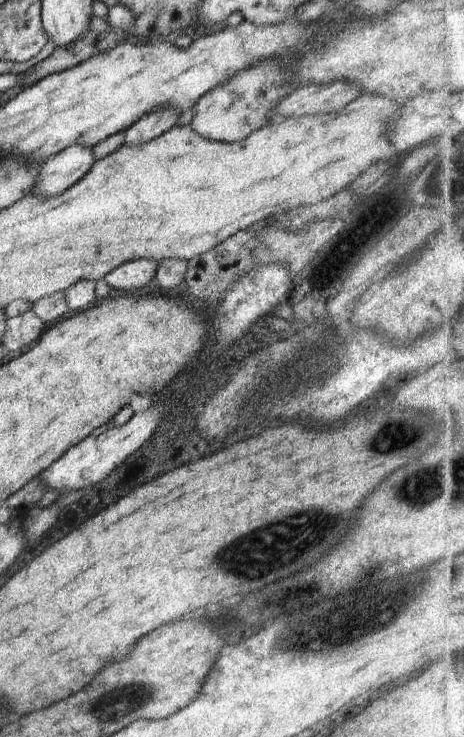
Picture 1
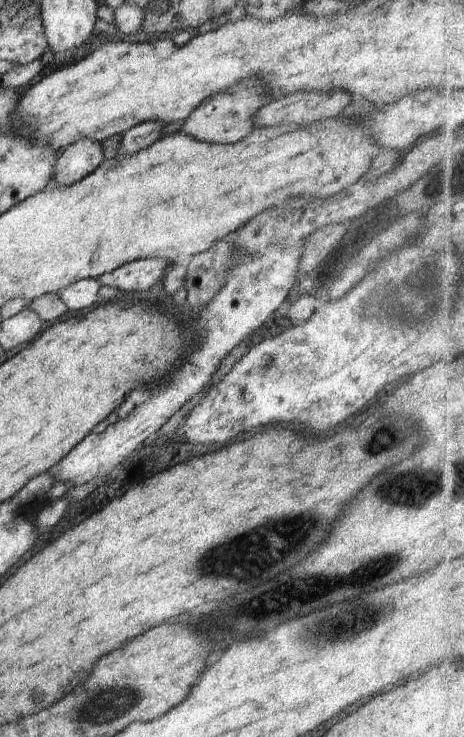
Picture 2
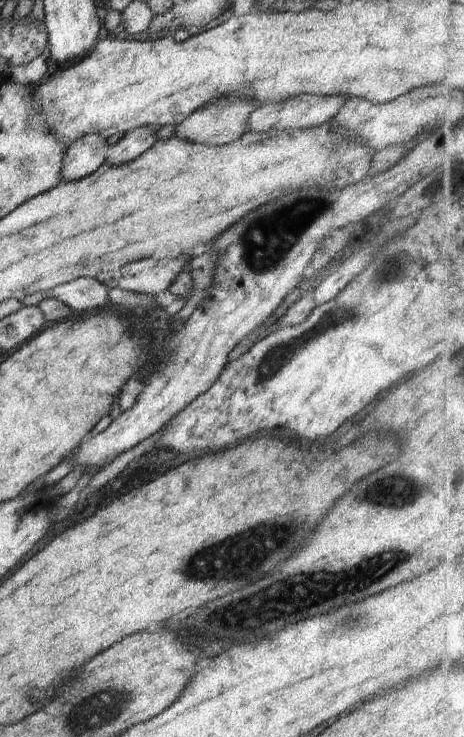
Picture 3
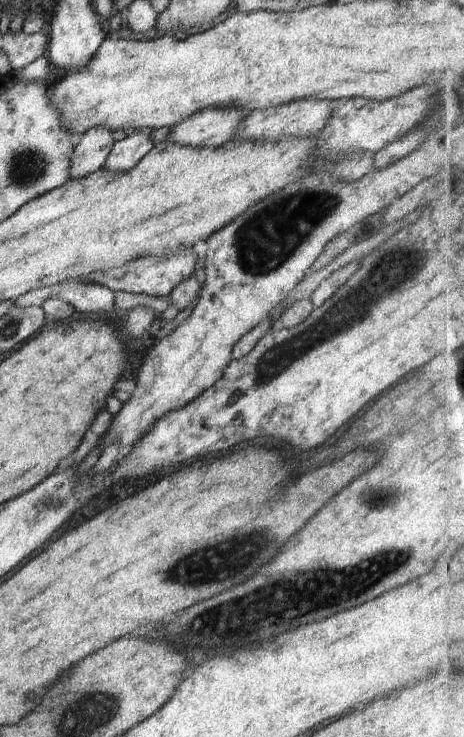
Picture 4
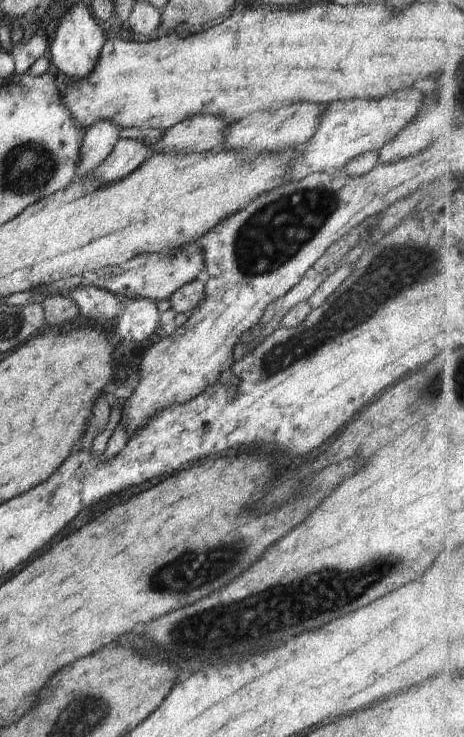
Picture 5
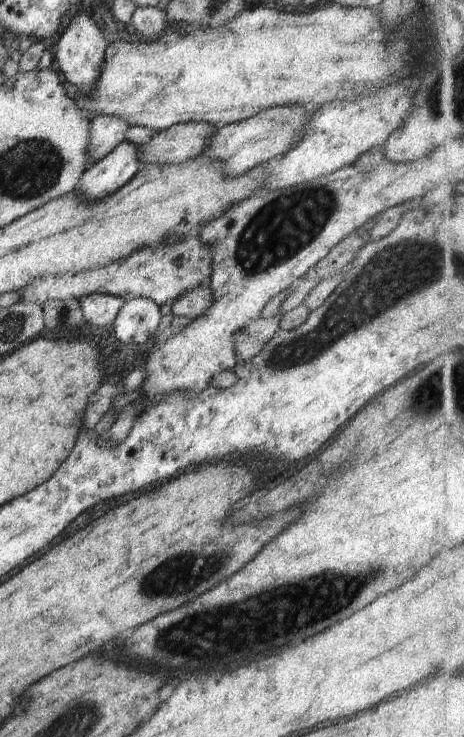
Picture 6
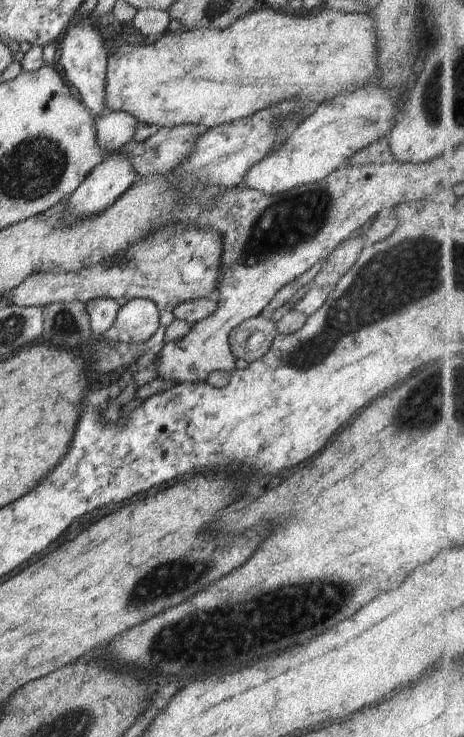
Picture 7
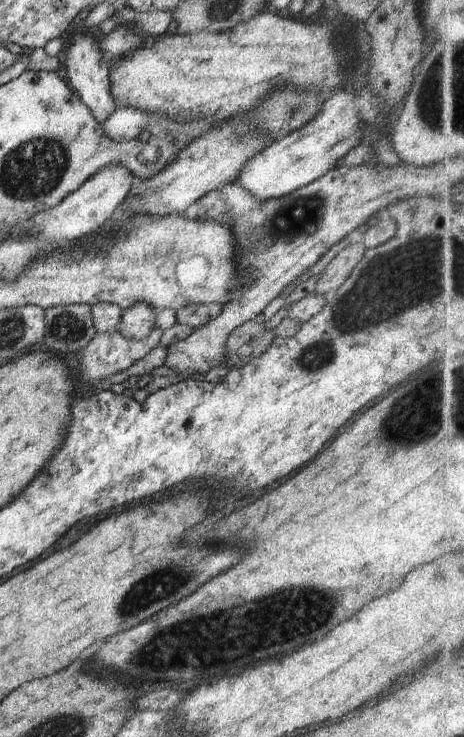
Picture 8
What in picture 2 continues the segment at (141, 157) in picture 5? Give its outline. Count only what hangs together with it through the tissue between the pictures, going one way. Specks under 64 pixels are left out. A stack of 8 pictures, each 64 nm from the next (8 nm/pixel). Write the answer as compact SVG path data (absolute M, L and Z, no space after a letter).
M151 121L130 128L122 135L123 138L117 148L117 156L140 153L159 140L165 131L165 123Z

